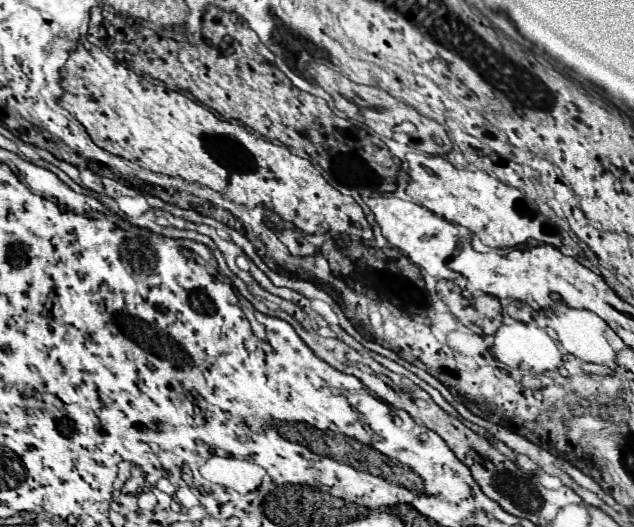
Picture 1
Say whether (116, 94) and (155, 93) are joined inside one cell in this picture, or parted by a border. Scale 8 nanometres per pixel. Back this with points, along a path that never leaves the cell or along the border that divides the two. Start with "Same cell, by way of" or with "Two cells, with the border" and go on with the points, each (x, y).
Same cell, by way of (146, 99)

